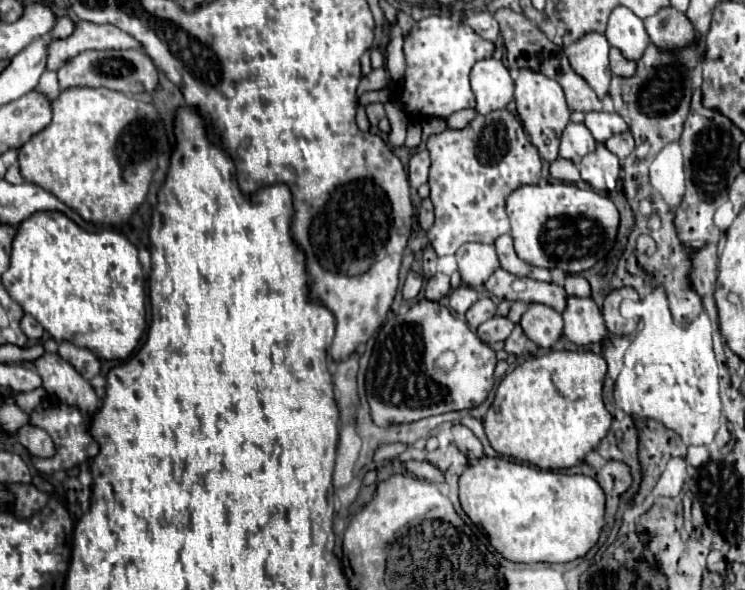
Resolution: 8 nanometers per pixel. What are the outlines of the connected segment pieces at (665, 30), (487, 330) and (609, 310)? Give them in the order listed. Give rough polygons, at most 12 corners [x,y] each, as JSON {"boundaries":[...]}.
{"boundaries":[[[671,6],[645,18],[651,44],[681,50],[697,38]],[[505,316],[483,322],[477,330],[487,344],[505,342],[513,322]],[[633,288],[611,290],[603,304],[605,324],[615,336],[637,328],[637,318],[625,320],[619,306],[639,298]]]}

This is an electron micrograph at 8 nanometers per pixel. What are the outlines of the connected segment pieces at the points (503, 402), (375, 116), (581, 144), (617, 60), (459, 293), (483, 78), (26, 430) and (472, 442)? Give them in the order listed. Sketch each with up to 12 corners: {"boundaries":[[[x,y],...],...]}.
{"boundaries":[[[551,350],[501,380],[491,446],[545,470],[611,430],[607,362]],[[375,102],[367,106],[367,118],[371,128],[377,128],[385,116],[383,104]],[[569,122],[559,156],[579,164],[597,142],[585,124]],[[611,48],[609,62],[615,76],[633,76],[635,62]],[[465,284],[451,290],[451,308],[457,314],[465,312],[477,302],[477,294]],[[495,58],[475,62],[471,88],[479,114],[513,100],[513,78]],[[23,426],[19,442],[31,456],[51,458],[55,444],[37,426]],[[455,424],[455,446],[471,464],[485,456],[481,442],[469,428]]]}

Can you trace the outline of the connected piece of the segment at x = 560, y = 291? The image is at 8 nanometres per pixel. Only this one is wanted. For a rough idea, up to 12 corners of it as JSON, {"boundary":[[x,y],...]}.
{"boundary":[[495,270],[485,288],[497,298],[541,302],[557,312],[567,292],[553,282]]}

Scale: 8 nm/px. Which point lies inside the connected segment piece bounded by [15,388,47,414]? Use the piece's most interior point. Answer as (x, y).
(28, 401)

